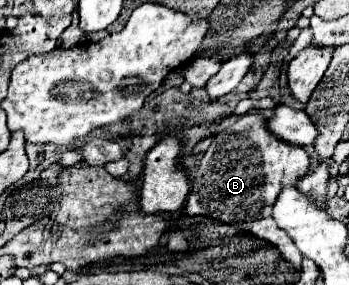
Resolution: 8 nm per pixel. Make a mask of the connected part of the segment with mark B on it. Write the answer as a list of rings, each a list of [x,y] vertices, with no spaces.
[[[247,113],[239,117],[227,131],[213,137],[213,143],[193,173],[185,211],[187,215],[207,215],[217,221],[231,223],[241,231],[265,239],[279,247],[283,259],[293,263],[295,269],[301,269],[299,249],[295,247],[293,239],[271,219],[271,203],[283,187],[295,185],[297,179],[307,171],[309,157],[303,147],[277,139],[267,127],[267,117],[259,113]]]

